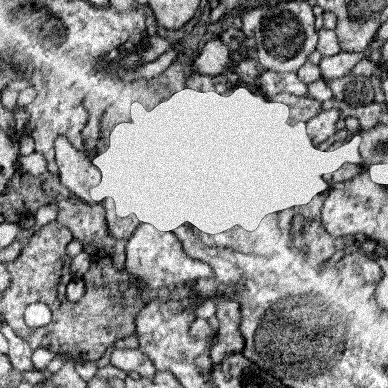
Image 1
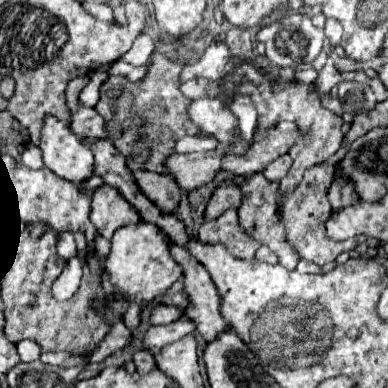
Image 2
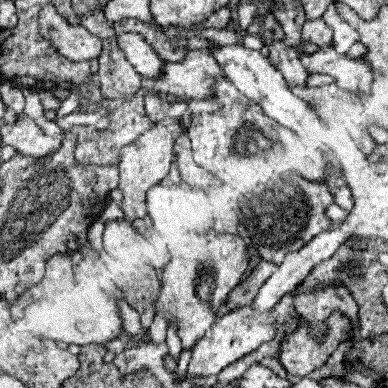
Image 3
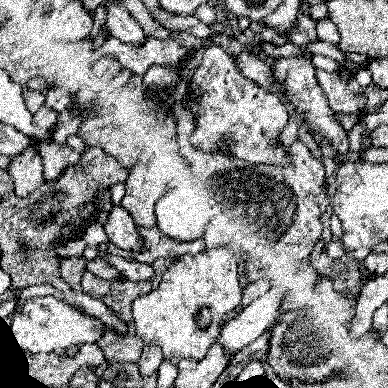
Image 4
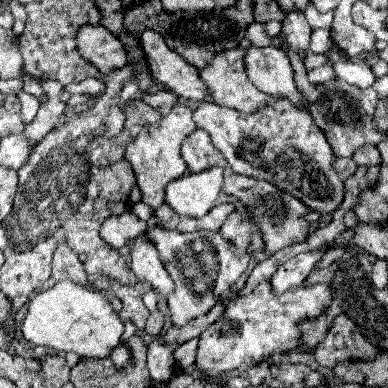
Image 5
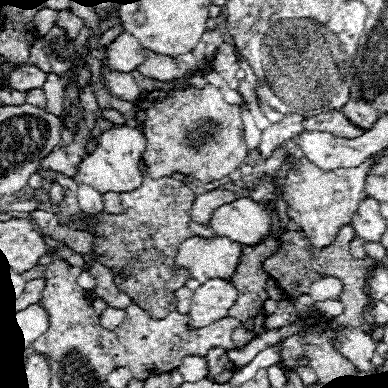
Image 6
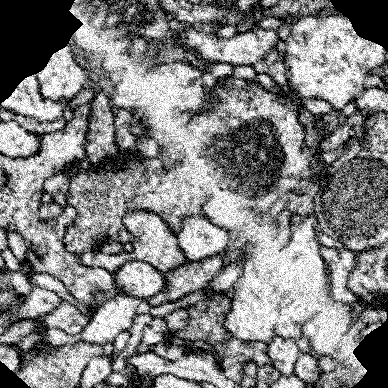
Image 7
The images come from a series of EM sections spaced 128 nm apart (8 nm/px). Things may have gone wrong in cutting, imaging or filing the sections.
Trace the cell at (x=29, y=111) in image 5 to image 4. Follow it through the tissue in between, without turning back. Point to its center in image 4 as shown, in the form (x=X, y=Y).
(x=34, y=100)

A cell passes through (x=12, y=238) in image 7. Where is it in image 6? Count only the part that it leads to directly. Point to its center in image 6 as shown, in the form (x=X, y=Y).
(x=120, y=376)

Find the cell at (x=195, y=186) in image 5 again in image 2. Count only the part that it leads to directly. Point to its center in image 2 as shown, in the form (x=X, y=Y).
(x=139, y=268)

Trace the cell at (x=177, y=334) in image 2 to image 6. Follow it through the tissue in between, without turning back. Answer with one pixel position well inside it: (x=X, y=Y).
(x=330, y=152)

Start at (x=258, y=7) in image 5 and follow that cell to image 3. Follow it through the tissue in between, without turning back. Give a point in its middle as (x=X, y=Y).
(x=271, y=32)

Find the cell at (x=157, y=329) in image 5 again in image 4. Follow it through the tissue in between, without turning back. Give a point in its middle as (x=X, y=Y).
(x=152, y=358)

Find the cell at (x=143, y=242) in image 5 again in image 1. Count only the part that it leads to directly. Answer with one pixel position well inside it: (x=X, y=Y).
(x=79, y=172)

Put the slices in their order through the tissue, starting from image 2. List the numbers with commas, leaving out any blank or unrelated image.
2, 1, 6, 7, 4, 3, 5

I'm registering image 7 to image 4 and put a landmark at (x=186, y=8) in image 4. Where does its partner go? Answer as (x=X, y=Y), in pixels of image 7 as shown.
(x=67, y=84)

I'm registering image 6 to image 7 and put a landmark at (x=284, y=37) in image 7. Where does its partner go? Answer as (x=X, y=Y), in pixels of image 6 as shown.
(x=126, y=29)

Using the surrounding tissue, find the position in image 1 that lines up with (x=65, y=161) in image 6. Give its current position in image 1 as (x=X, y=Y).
(x=249, y=71)

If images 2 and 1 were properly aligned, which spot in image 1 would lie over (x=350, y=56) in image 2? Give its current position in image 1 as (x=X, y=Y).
(x=343, y=51)

